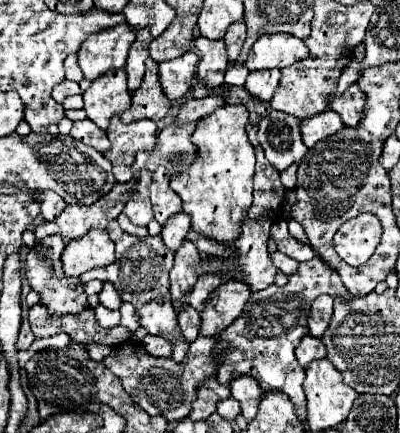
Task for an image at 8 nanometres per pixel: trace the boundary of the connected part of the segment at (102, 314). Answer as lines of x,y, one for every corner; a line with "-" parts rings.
102,305
96,307
94,311
96,311
96,321
100,323
100,327
110,329
110,327
120,325
120,311
112,311
112,309
106,309

